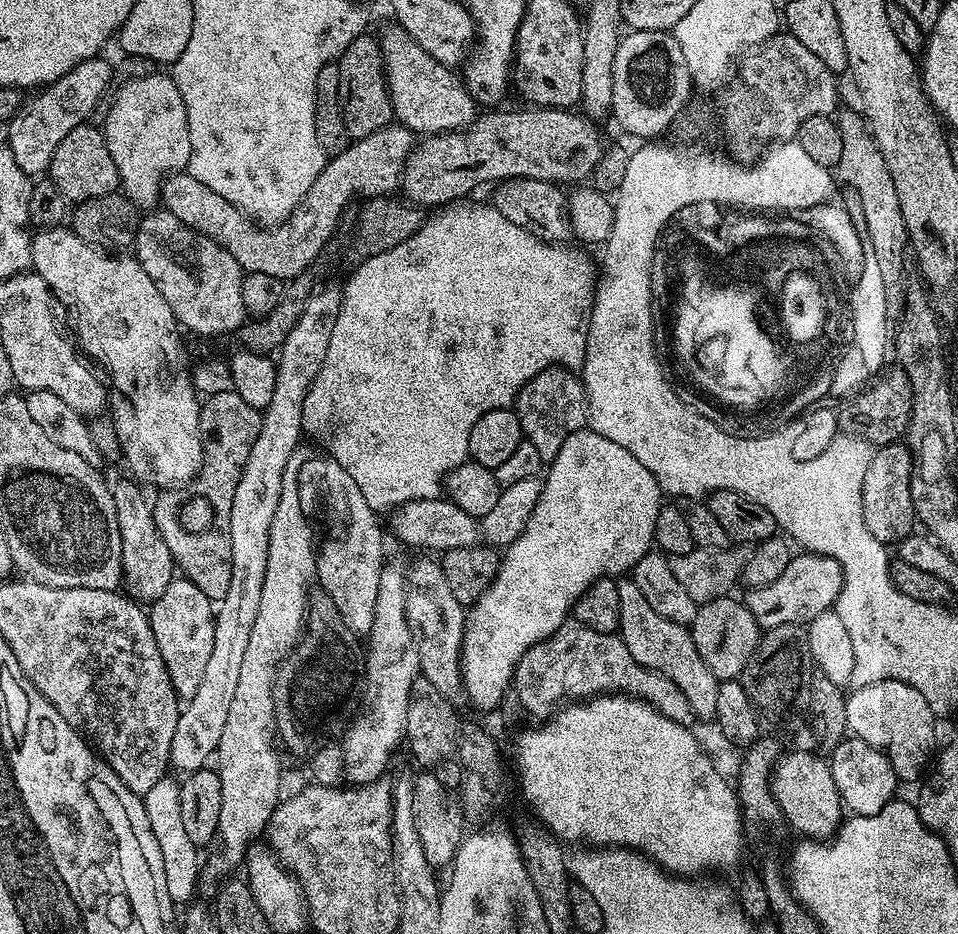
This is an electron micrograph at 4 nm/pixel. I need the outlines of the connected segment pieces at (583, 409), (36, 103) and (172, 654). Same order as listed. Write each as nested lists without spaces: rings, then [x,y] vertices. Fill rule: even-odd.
[[[559,366],[542,370],[537,376],[530,378],[530,382],[523,384],[519,392],[516,393],[514,411],[524,431],[524,439],[531,442],[538,449],[540,459],[544,462],[553,460],[558,454],[558,450],[562,450],[562,442],[566,442],[566,438],[570,438],[572,432],[579,432],[590,420],[588,395],[584,392],[583,379],[573,369]]]
[[[97,58],[84,60],[74,66],[74,70],[62,74],[62,78],[58,78],[53,84],[41,87],[33,95],[37,96],[23,104],[15,118],[6,125],[6,147],[14,154],[14,162],[18,162],[18,166],[22,166],[29,177],[36,178],[47,173],[48,163],[54,158],[54,150],[58,150],[58,142],[62,142],[62,138],[66,138],[66,134],[70,134],[74,126],[89,119],[88,115],[103,98],[111,80],[111,66],[104,58]]]
[[[174,578],[165,593],[153,601],[148,613],[155,642],[166,664],[171,685],[179,699],[190,702],[210,662],[216,630],[215,605],[189,580]]]

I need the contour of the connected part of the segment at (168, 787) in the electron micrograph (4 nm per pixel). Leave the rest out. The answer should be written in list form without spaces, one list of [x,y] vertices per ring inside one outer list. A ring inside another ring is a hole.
[[[165,778],[150,786],[150,790],[142,798],[146,806],[146,818],[150,818],[150,828],[158,838],[158,848],[162,850],[162,866],[166,870],[166,894],[170,894],[173,905],[187,905],[196,892],[196,880],[201,879],[201,865],[196,865],[198,845],[192,838],[189,825],[182,822],[182,806],[180,805],[180,784]]]

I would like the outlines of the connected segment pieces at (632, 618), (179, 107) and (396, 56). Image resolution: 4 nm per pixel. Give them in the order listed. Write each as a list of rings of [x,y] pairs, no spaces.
[[[631,578],[621,579],[618,583],[618,612],[620,614],[620,627],[618,635],[626,650],[634,654],[634,660],[661,672],[666,678],[670,678],[686,694],[690,701],[690,708],[701,721],[711,721],[718,710],[718,686],[720,681],[702,662],[702,654],[698,654],[698,646],[694,646],[694,638],[691,631],[685,625],[678,622],[670,622],[670,618],[662,618],[646,597],[642,590]]]
[[[171,75],[136,76],[128,80],[116,92],[112,105],[108,108],[108,117],[102,123],[102,131],[106,138],[106,146],[110,146],[110,158],[114,158],[114,166],[118,166],[120,188],[128,201],[137,209],[152,210],[161,203],[160,187],[164,178],[173,172],[183,172],[190,162],[192,147],[190,146],[190,126],[186,118],[186,102],[182,102],[182,94],[178,94],[178,86]]]
[[[391,26],[384,33],[379,33],[378,39],[382,58],[384,59],[384,73],[388,79],[388,93],[392,99],[392,115],[399,123],[414,134],[435,134],[437,132],[459,132],[468,127],[478,115],[478,105],[472,99],[464,81],[453,69],[447,68],[431,56],[410,34],[406,34],[399,26]]]

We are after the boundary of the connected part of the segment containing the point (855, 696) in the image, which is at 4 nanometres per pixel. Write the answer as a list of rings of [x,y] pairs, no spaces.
[[[898,679],[857,685],[852,691],[847,695],[846,706],[849,731],[857,739],[886,752],[899,781],[919,781],[936,736],[936,715],[926,698],[916,687]]]

